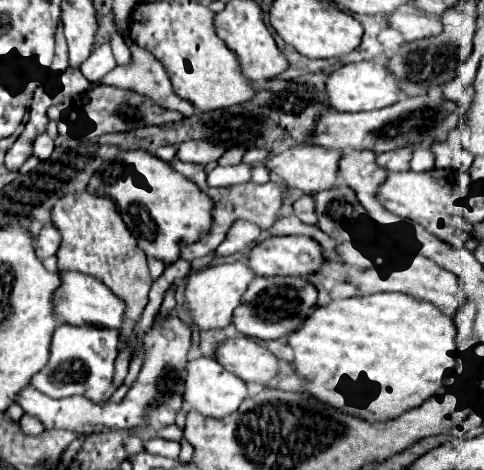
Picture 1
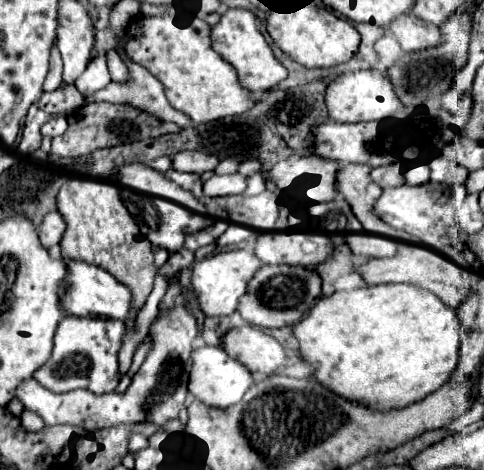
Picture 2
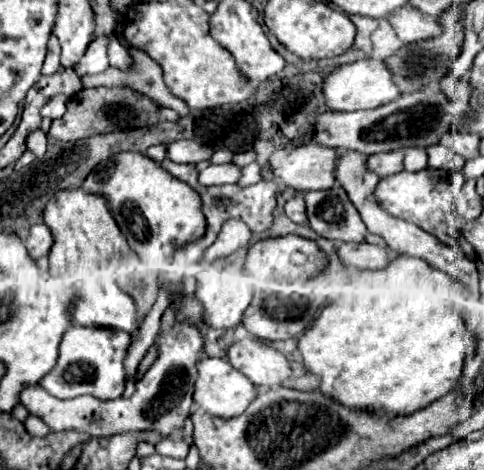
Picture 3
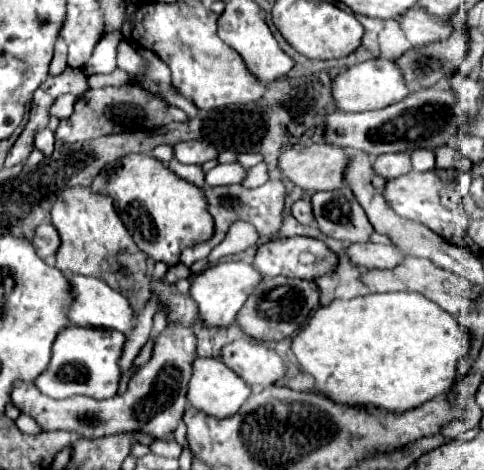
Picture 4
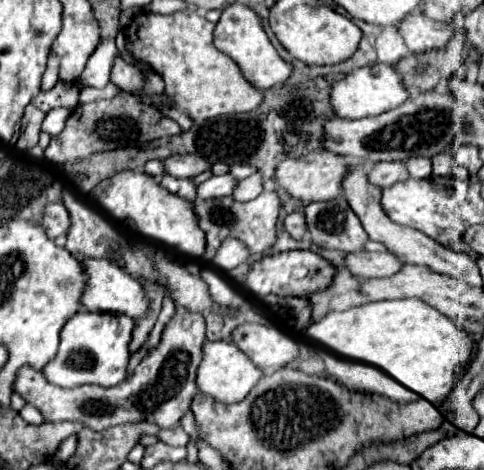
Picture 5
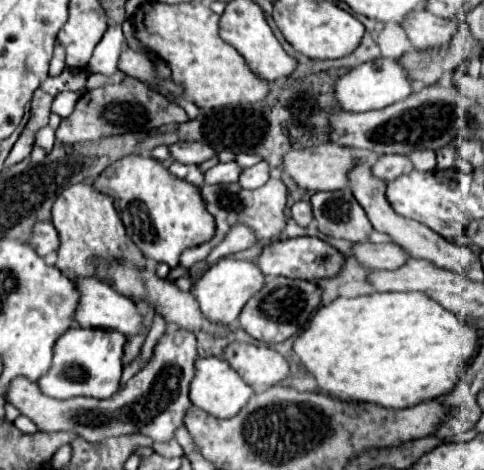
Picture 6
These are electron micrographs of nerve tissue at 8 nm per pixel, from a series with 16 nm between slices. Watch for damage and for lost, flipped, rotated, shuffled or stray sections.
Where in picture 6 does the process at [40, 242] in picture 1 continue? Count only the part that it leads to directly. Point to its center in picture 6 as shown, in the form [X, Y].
[44, 236]

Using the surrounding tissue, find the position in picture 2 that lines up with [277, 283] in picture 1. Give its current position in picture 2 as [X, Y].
[281, 272]

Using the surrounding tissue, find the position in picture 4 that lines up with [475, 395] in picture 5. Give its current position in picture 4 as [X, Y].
[478, 389]

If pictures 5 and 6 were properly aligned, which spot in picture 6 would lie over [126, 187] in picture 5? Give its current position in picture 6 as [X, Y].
[135, 170]

